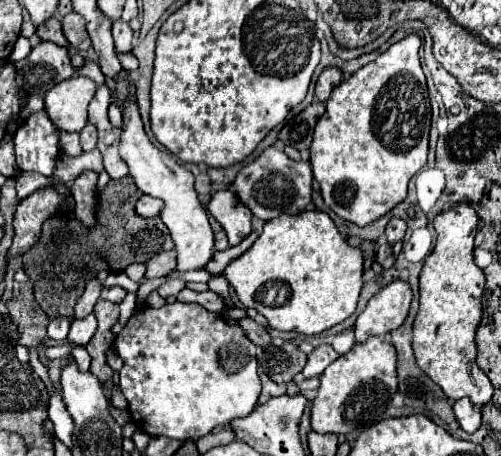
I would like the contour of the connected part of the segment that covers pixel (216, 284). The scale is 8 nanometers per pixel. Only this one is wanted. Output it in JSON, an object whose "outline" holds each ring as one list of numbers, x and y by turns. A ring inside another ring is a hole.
{"outline":[[222,273,212,275,212,277,210,277,210,281,208,281,208,285,210,285,210,291,214,291,214,293,222,295,222,297,226,299,226,303,228,303,230,307,234,307,234,305,232,305,232,301,230,301,230,297,228,297,228,281,226,281,226,277,224,277]]}

